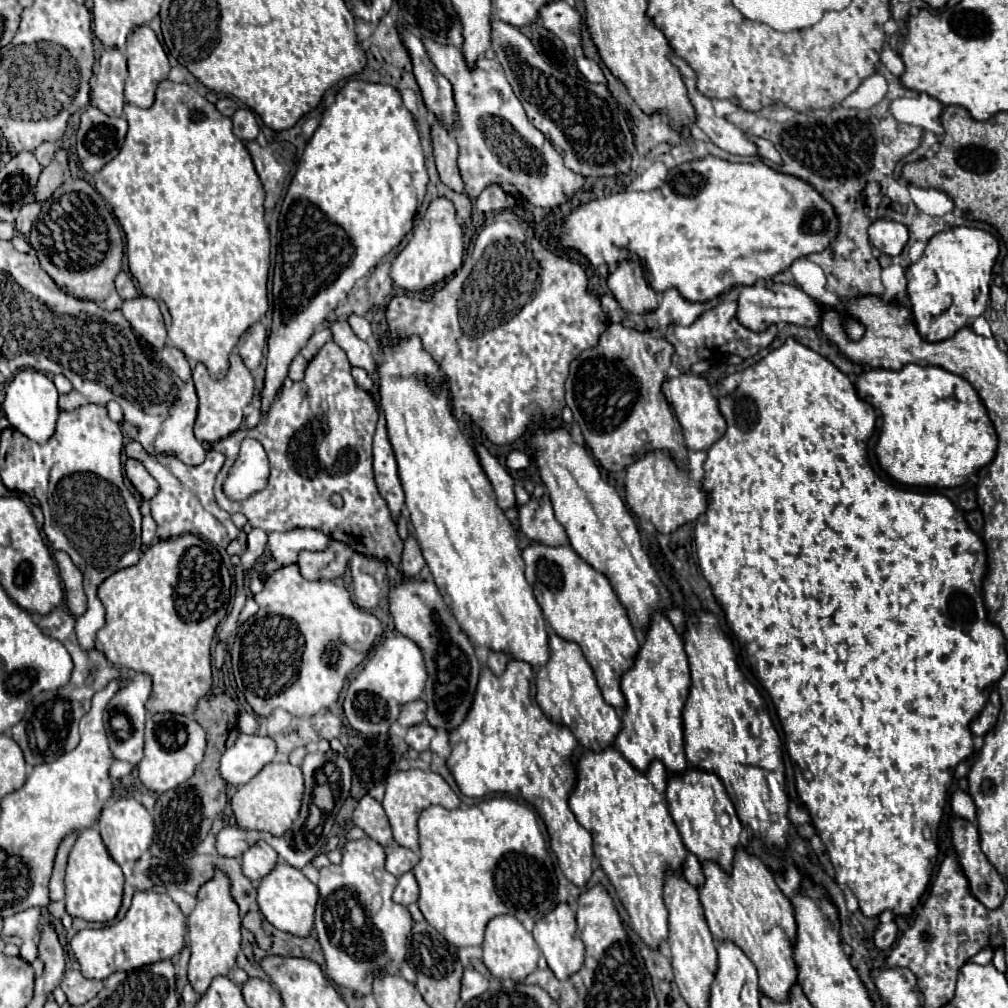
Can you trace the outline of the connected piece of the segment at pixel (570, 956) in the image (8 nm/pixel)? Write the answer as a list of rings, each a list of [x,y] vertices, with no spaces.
[[[560,903],[536,921],[534,939],[558,979],[566,979],[582,967],[584,943],[580,939],[574,911]]]

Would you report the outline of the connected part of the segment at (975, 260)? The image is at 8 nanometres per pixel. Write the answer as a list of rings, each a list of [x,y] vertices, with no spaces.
[[[954,227],[950,231],[936,233],[936,237],[932,237],[932,241],[928,241],[920,261],[912,263],[906,269],[912,315],[914,315],[916,329],[924,341],[948,339],[958,329],[970,327],[972,321],[986,311],[986,305],[990,301],[990,275],[992,275],[996,257],[998,257],[998,239],[992,233],[982,231],[982,229]]]

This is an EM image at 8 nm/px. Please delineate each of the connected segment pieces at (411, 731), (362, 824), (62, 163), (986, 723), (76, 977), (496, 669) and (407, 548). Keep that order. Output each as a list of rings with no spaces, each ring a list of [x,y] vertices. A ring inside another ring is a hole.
[[[420,723],[420,725],[412,725],[408,727],[406,733],[406,743],[416,749],[416,751],[426,751],[430,745],[430,739],[436,735],[436,729],[432,729],[432,725],[428,723]]]
[[[364,795],[352,815],[352,821],[356,827],[360,827],[370,839],[380,843],[382,847],[388,847],[392,843],[392,829],[388,823],[388,817],[378,801],[374,801],[370,795]]]
[[[58,147],[50,165],[44,167],[40,173],[40,179],[36,185],[36,201],[40,201],[40,203],[46,201],[64,183],[68,173],[70,173],[68,171],[68,155],[64,149]]]
[[[996,693],[986,701],[984,709],[978,713],[978,717],[970,723],[970,731],[976,735],[976,737],[984,737],[996,723],[996,717],[998,717],[998,711],[1000,711],[1000,703],[998,703],[998,697]]]
[[[70,969],[70,971],[66,971],[60,987],[66,993],[66,999],[70,1005],[84,1005],[98,995],[98,991],[104,987],[104,983],[96,981],[96,979],[86,979],[80,971]]]
[[[490,651],[486,665],[490,667],[490,671],[492,671],[492,673],[500,675],[500,673],[506,669],[506,663],[508,663],[508,661],[510,661],[510,657],[508,657],[506,653],[496,653],[496,651]]]
[[[408,535],[408,539],[404,541],[404,553],[402,553],[402,563],[400,563],[400,571],[406,577],[418,577],[420,569],[424,567],[424,555],[420,551],[420,545],[416,541],[414,535]]]

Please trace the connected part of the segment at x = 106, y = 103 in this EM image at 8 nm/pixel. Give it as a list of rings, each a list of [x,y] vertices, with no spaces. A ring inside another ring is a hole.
[[[116,49],[104,51],[94,65],[90,103],[110,117],[122,115],[126,73],[126,57]]]

